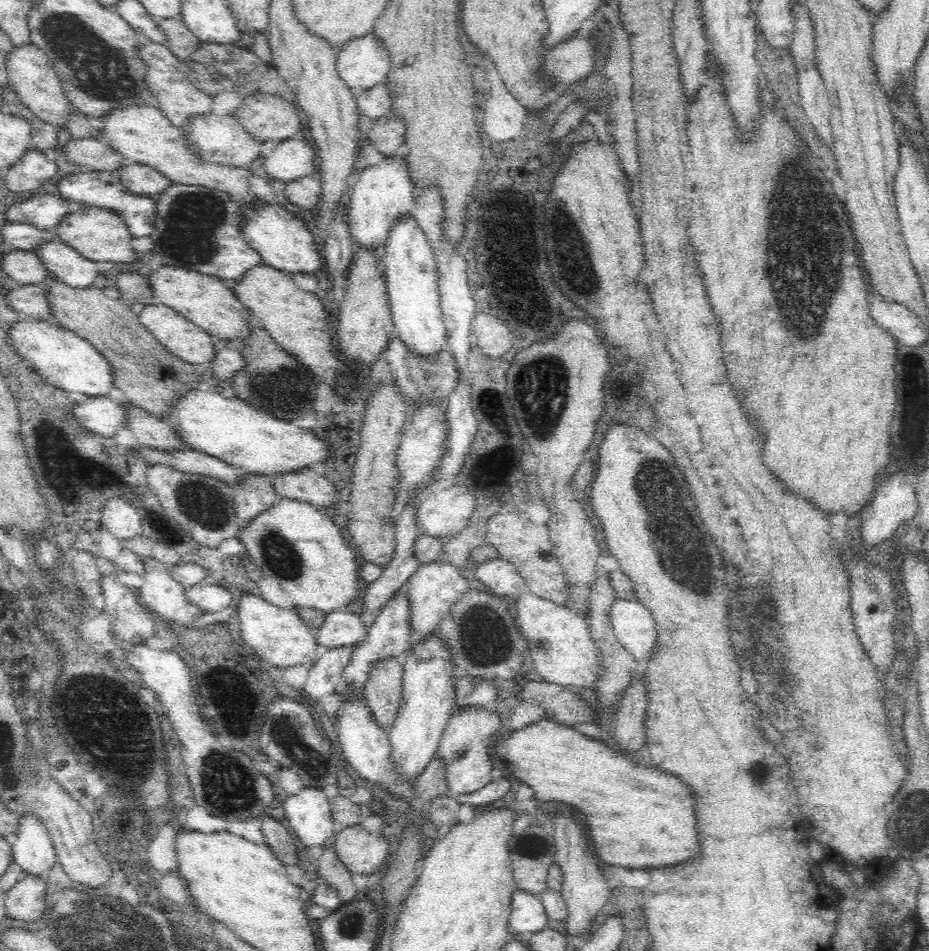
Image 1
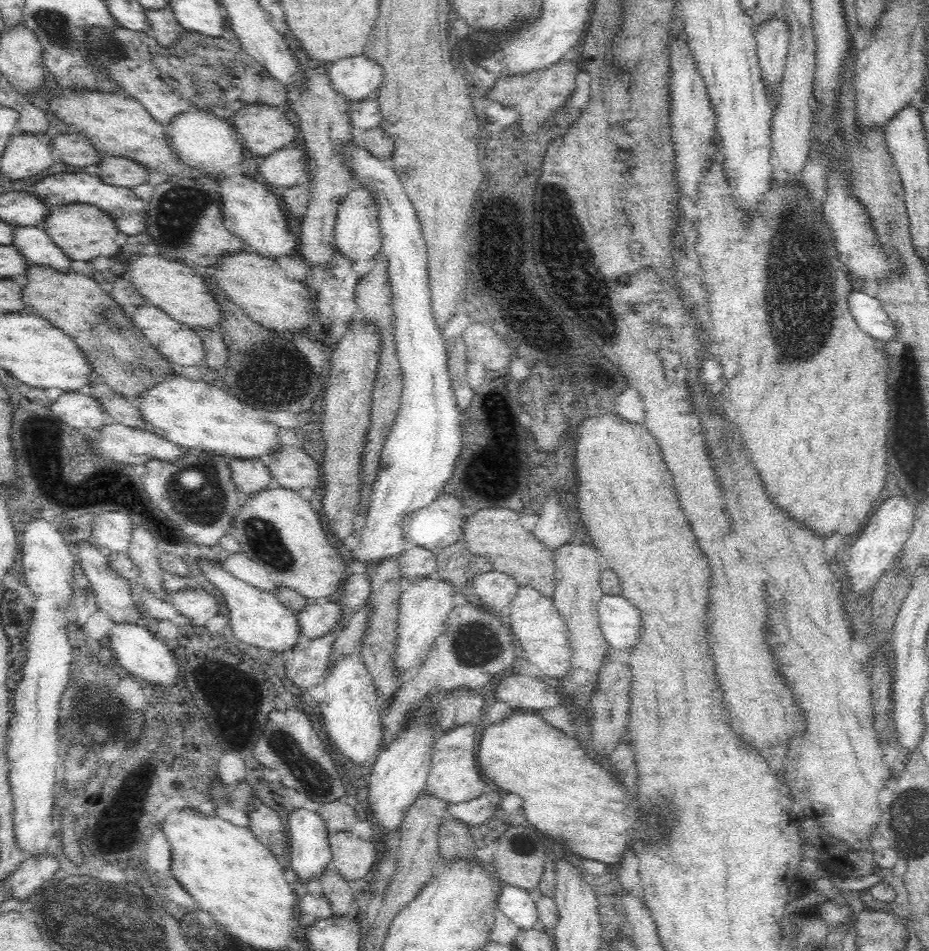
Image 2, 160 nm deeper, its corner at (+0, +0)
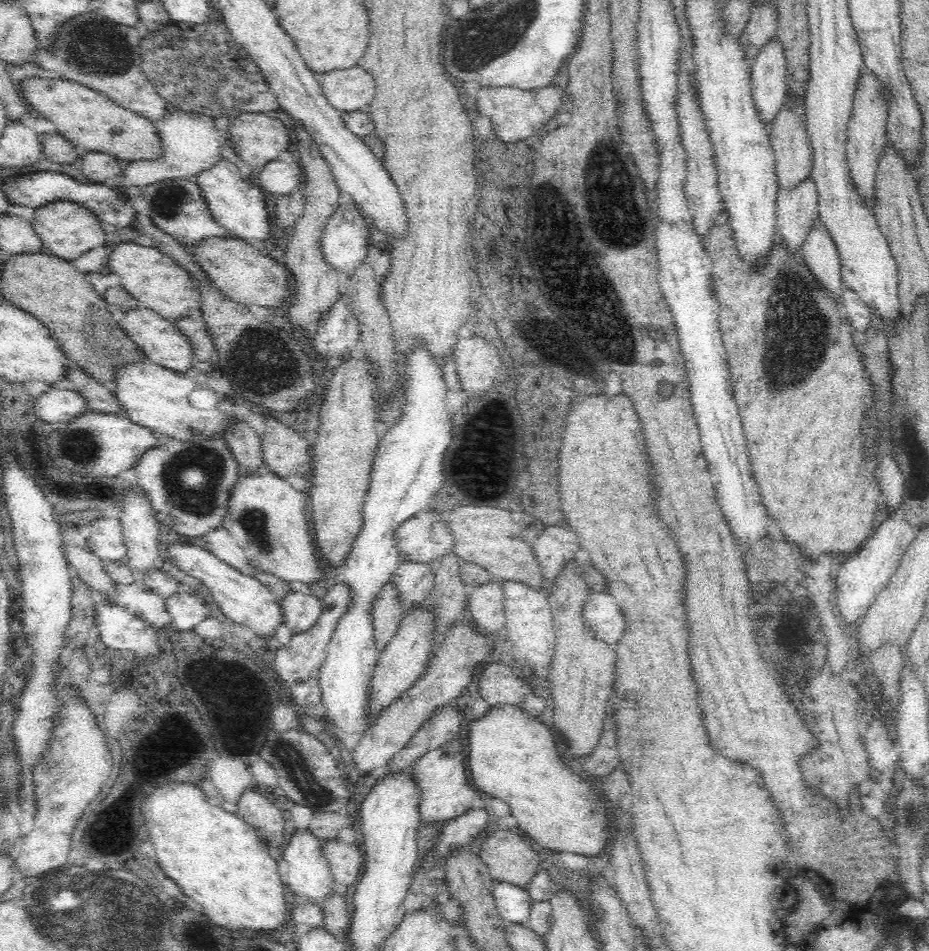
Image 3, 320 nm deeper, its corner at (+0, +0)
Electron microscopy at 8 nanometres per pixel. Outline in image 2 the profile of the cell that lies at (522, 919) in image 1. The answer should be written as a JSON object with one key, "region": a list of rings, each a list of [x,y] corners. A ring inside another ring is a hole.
{"region":[[[505,884],[496,898],[497,910],[519,929],[532,928],[538,920],[534,897],[534,893],[523,888]]]}

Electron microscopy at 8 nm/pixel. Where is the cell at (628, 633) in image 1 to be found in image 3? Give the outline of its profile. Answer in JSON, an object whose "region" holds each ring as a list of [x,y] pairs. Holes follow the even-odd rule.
{"region":[[[589,592],[582,610],[584,625],[597,640],[606,644],[616,644],[620,640],[624,630],[624,618],[610,594]]]}

